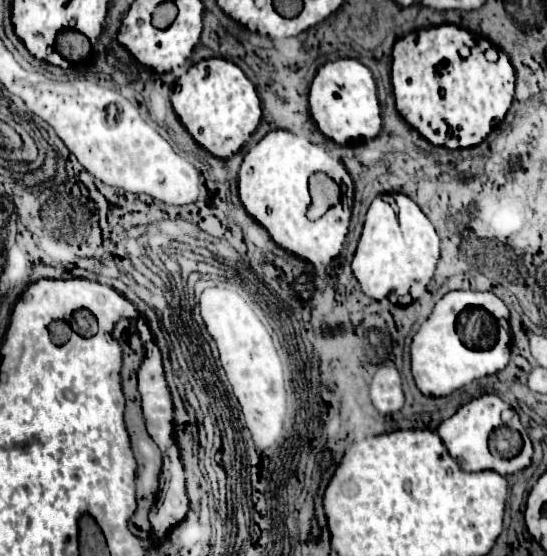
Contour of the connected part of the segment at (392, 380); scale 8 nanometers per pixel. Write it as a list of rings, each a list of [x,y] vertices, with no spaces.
[[[381,366],[371,382],[371,402],[379,412],[401,410],[405,398],[401,388],[401,376],[393,366]]]

